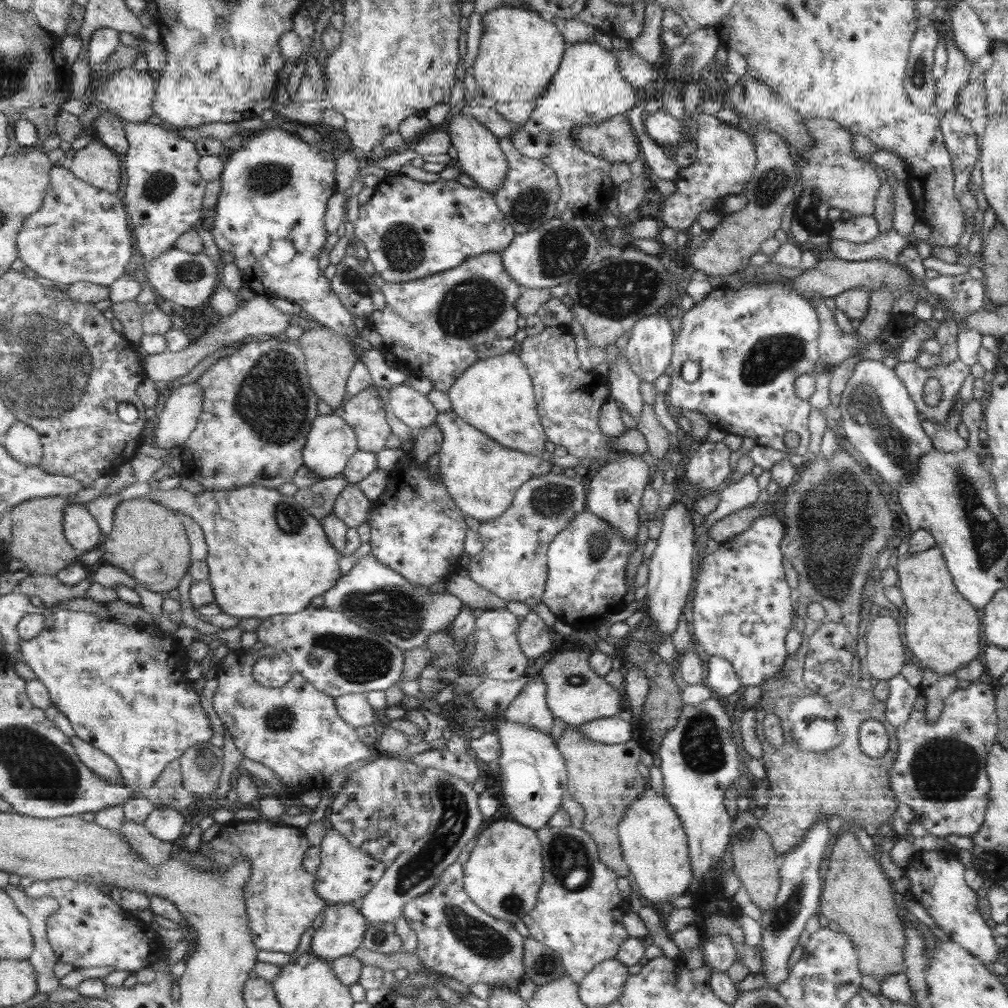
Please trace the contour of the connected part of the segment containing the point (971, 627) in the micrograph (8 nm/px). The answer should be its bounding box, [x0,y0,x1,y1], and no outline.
[894,545,980,674]

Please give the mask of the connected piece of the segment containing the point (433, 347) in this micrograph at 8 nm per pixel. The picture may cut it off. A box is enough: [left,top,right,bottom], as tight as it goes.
[367,252,524,392]

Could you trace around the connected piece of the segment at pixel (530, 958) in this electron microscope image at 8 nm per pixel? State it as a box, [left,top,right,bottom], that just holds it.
[524,938,565,986]

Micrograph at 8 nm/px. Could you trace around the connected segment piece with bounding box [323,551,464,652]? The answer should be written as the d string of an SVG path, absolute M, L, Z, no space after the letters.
M372 551L356 561L358 563L337 581L336 587L324 593L323 607L345 613L357 624L385 637L405 652L417 647L426 649L431 636L451 627L463 611L464 604L459 596L447 590L431 594L429 587L413 584L396 569L381 564Z

